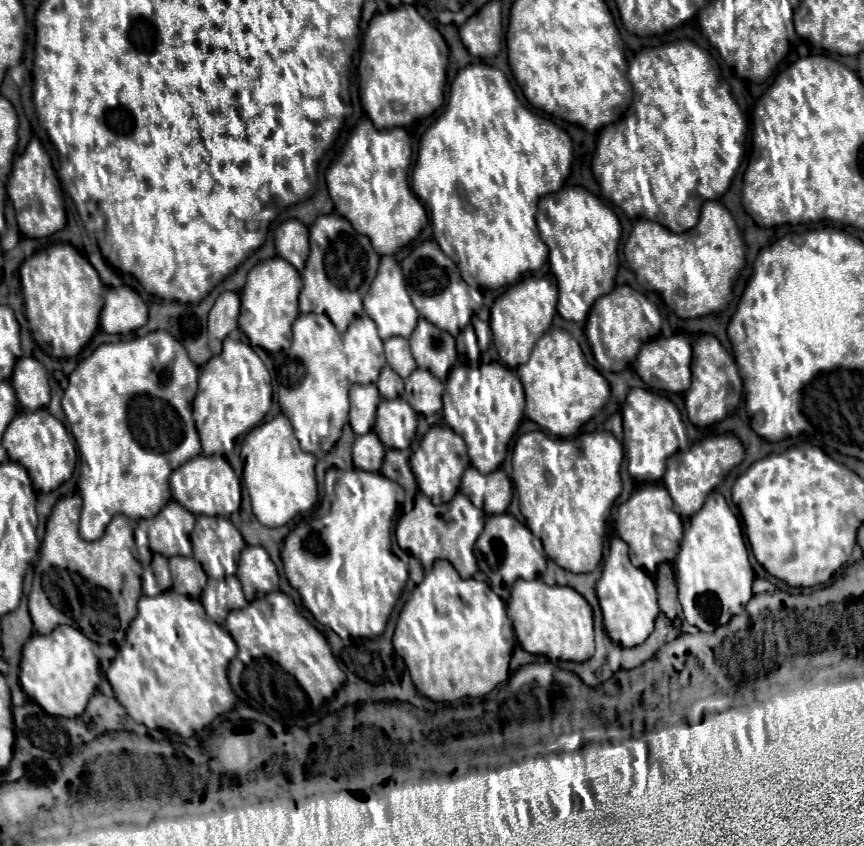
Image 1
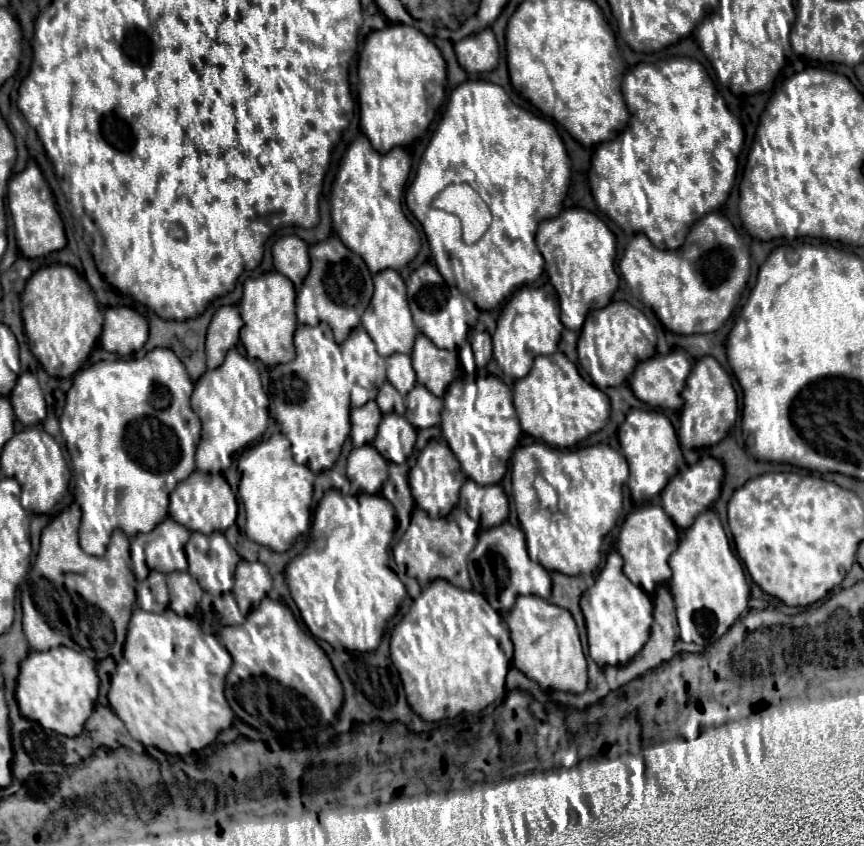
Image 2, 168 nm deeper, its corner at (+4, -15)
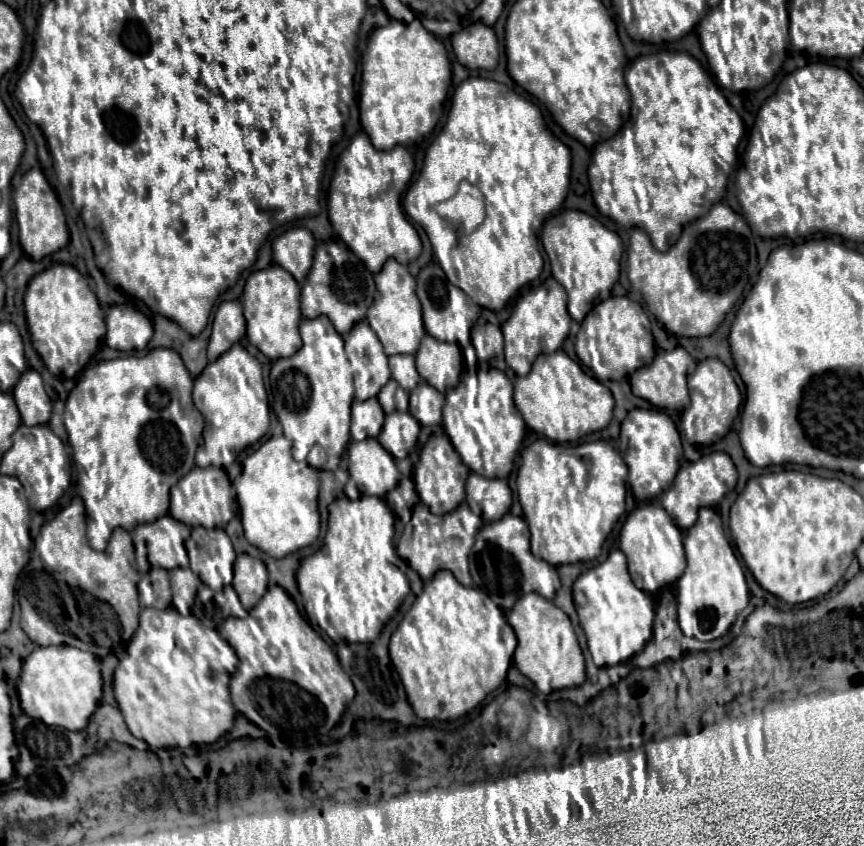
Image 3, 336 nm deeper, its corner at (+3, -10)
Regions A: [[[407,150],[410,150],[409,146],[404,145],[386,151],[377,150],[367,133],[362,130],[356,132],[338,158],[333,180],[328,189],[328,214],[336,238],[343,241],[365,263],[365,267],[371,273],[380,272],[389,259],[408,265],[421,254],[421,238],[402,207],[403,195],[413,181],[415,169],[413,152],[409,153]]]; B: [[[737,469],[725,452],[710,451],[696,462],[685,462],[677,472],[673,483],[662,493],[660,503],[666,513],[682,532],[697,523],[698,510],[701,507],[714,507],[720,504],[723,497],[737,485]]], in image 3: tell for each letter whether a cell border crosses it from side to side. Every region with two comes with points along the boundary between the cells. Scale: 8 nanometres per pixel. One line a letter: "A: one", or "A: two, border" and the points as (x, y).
A: one
B: one

